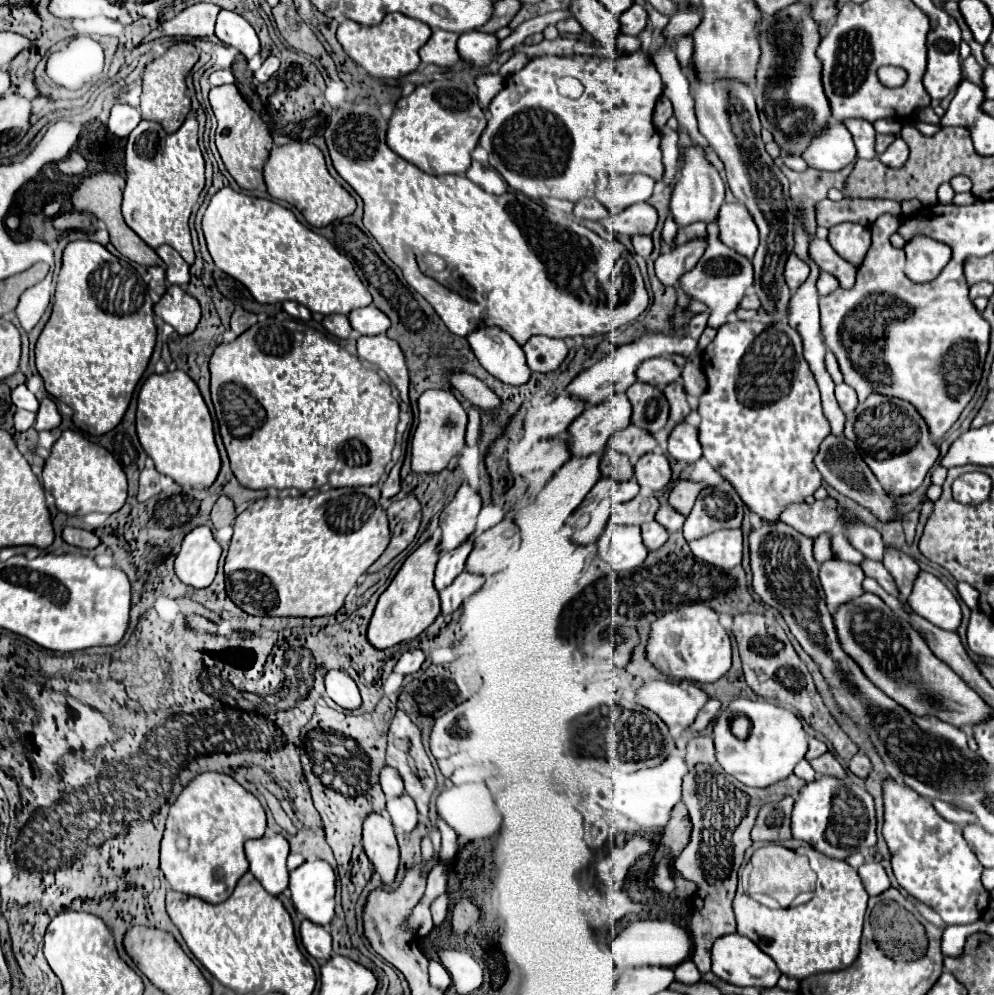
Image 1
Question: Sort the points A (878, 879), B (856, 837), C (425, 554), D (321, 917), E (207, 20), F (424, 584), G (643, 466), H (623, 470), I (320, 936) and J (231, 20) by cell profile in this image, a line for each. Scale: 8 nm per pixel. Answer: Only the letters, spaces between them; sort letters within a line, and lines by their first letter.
A
B
C F
D
E
G
H
I
J

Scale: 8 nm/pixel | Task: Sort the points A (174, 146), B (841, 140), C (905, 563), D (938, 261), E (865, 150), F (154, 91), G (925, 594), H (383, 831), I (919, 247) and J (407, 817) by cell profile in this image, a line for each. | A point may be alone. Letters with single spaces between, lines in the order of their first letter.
A
B
C
D I
E
F
G
H
J

